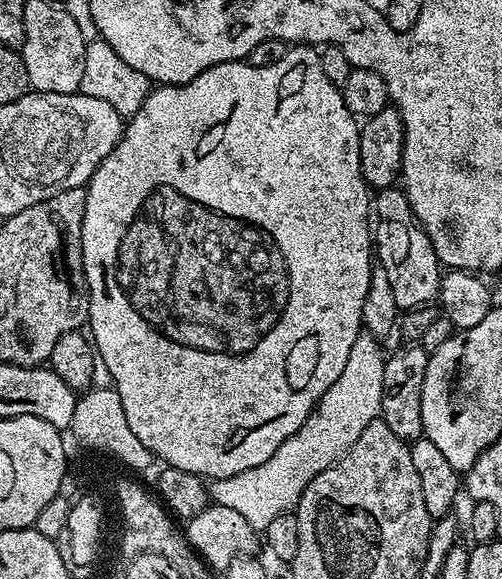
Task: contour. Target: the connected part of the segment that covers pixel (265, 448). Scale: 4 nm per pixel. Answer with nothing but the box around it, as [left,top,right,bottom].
[83,45,375,480]

